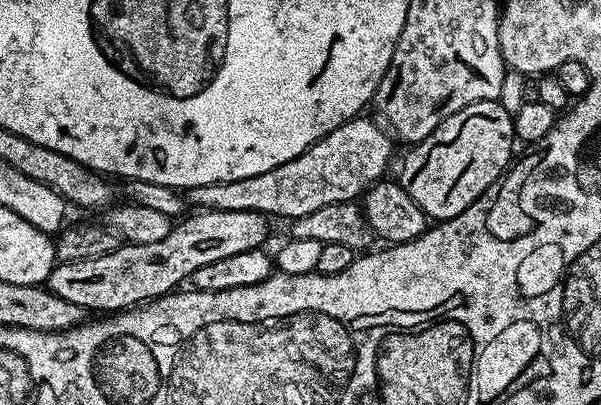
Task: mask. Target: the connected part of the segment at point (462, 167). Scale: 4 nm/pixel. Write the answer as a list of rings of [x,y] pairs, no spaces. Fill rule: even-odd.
[[[479,101],[470,103],[470,107],[462,107],[462,111],[450,115],[450,119],[443,121],[429,137],[409,148],[412,150],[400,169],[398,183],[429,218],[436,217],[432,219],[441,222],[462,215],[462,211],[466,211],[470,203],[478,200],[495,181],[500,180],[509,168],[514,146],[512,119],[513,114],[508,113],[499,101]]]

